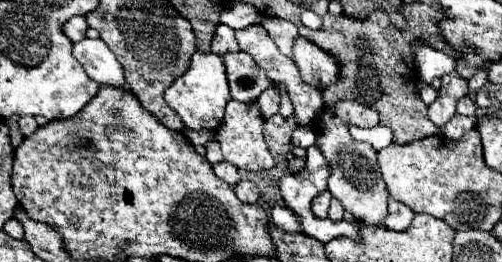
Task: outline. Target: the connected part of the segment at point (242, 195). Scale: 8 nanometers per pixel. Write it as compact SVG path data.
M240 180L240 182L234 186L234 192L236 192L236 196L238 196L244 204L256 204L258 198L260 198L256 184L250 182L250 180Z

